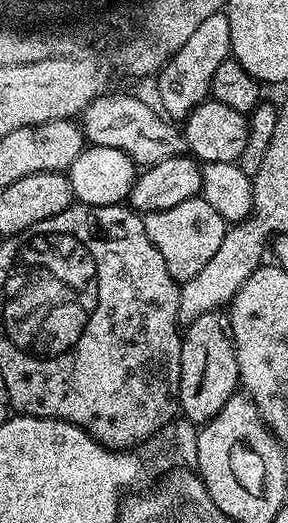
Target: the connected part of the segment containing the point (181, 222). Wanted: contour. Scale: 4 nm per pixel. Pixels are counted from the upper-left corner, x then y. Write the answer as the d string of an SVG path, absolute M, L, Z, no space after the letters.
M201 195L179 203L179 207L171 207L167 211L155 211L144 214L145 230L155 243L159 255L163 255L163 263L167 263L167 271L178 283L189 281L199 271L203 271L207 259L219 251L219 243L223 243L227 222L219 211L205 201Z

